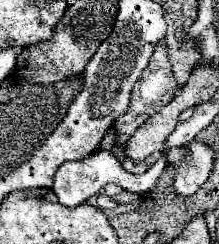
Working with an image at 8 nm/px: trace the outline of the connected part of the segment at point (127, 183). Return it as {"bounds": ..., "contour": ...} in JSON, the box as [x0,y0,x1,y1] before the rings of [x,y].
{"bounds":[53,150,167,206],"contour":[[[101,150],[97,154],[91,154],[89,158],[83,158],[83,160],[77,160],[77,162],[65,162],[59,166],[59,170],[55,172],[55,182],[53,182],[53,192],[57,194],[59,202],[65,204],[65,206],[77,206],[81,202],[85,202],[87,198],[95,196],[105,184],[113,182],[125,190],[131,190],[131,192],[139,192],[139,194],[145,194],[149,192],[151,188],[155,188],[159,176],[165,172],[167,168],[167,158],[161,156],[147,172],[139,174],[139,176],[133,176],[129,172],[125,172],[121,168],[121,162],[117,160],[117,156],[111,152],[111,150]]]}

